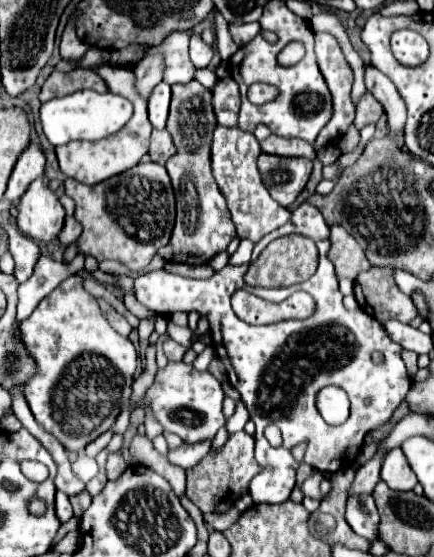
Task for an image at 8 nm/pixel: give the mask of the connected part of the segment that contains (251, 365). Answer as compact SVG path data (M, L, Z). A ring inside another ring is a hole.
M303 202L301 206L291 210L291 222L267 234L263 240L259 240L259 244L255 244L251 262L257 260L257 256L267 248L269 242L285 236L287 232L309 236L319 248L319 266L311 276L311 282L293 284L289 288L249 288L243 280L249 264L241 264L225 266L209 280L191 280L169 274L165 270L155 270L141 274L133 284L137 302L153 310L155 314L171 316L179 310L197 310L201 316L207 316L215 352L223 360L229 382L239 390L241 400L245 402L251 420L257 426L255 460L259 466L263 466L263 470L251 480L249 486L249 494L255 504L281 504L289 498L295 486L295 472L299 468L299 462L293 458L291 448L301 442L307 444L303 462L313 466L315 470L333 474L343 466L349 466L357 458L365 436L391 418L391 414L397 410L411 388L411 380L401 358L403 348L385 334L383 326L373 316L365 314L363 310L345 310L341 302L343 296L335 278L335 268L327 258L331 246L329 226L315 206ZM239 288L249 290L269 302L283 302L295 290L305 290L315 298L317 310L307 320L281 320L269 326L251 326L237 318L229 302L231 294ZM375 350L383 352L383 366L373 364L371 354ZM329 384L343 388L351 400L351 416L339 428L329 426L315 406L315 394ZM365 398L369 398L371 404L365 404ZM269 424L275 424L283 434L283 444L279 448L273 448L263 436Z

